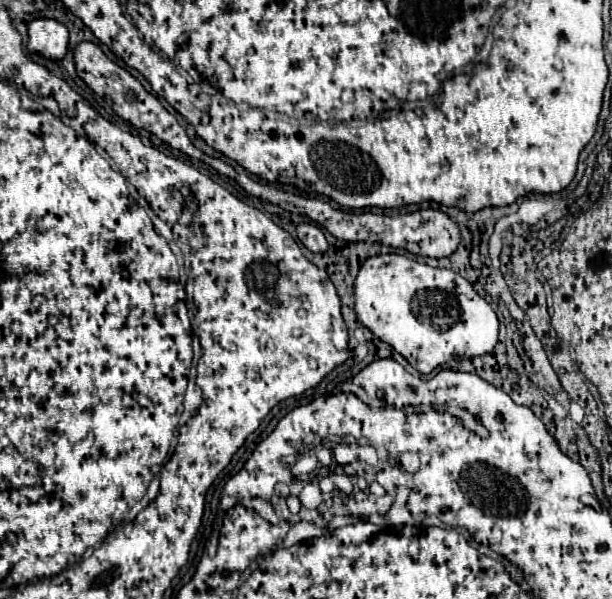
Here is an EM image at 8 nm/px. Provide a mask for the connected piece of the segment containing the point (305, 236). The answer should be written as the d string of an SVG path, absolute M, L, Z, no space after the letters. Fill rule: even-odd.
M302 222L302 224L298 224L296 234L298 234L298 240L300 240L308 250L312 250L312 252L326 252L326 250L328 250L328 242L326 242L324 232L322 232L320 226Z

